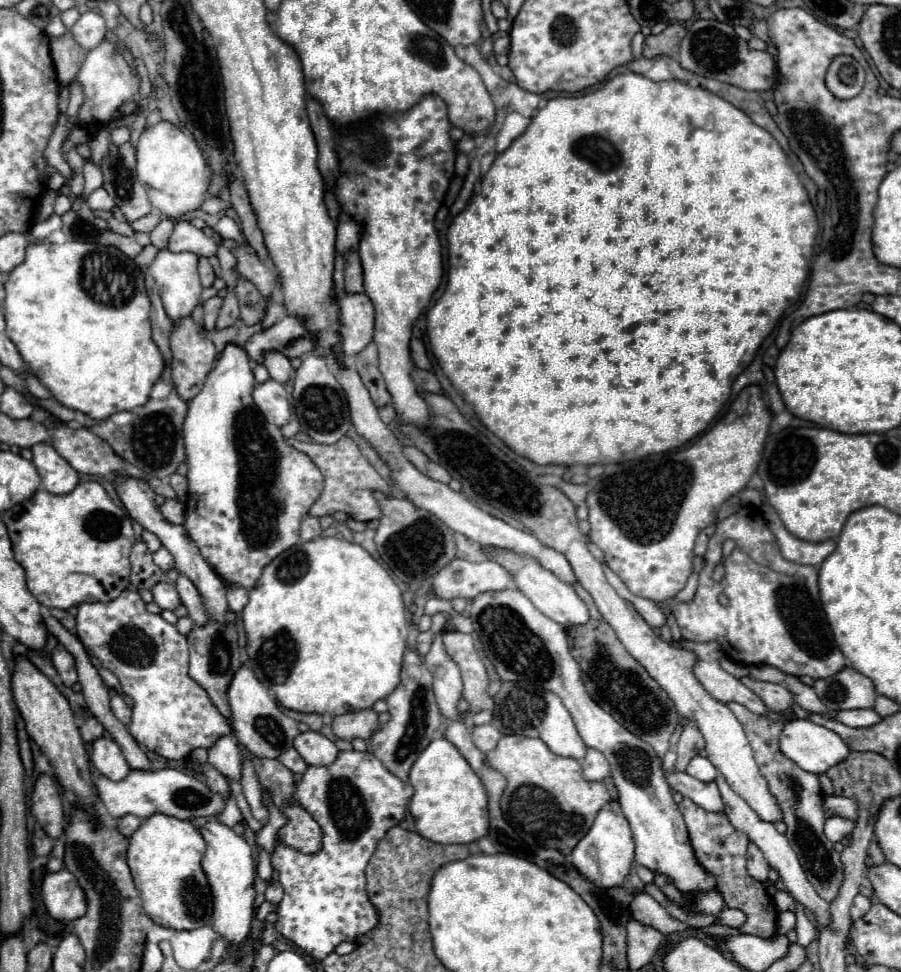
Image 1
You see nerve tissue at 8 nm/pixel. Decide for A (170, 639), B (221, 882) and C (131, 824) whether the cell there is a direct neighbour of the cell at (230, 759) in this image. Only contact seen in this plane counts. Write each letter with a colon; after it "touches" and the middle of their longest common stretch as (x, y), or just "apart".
A: touches (219, 738)
B: apart
C: apart

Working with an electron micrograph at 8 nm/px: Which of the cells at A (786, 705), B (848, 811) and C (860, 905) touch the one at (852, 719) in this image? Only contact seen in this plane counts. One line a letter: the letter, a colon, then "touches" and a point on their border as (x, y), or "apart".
A: apart
B: apart
C: apart

